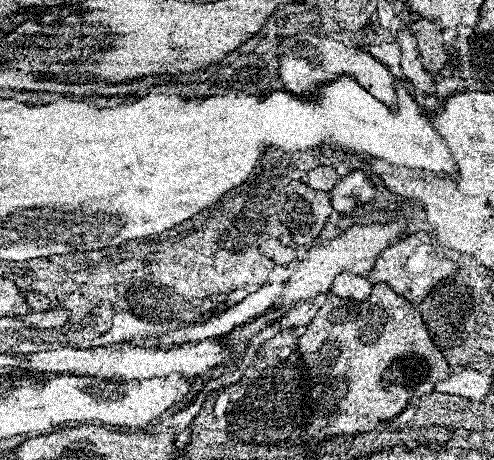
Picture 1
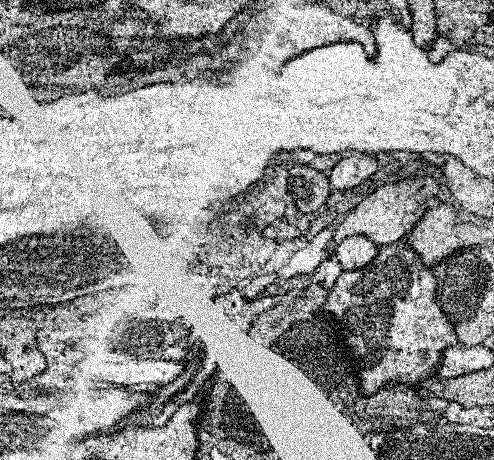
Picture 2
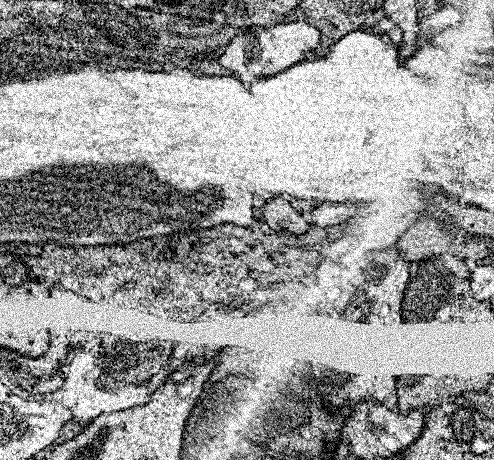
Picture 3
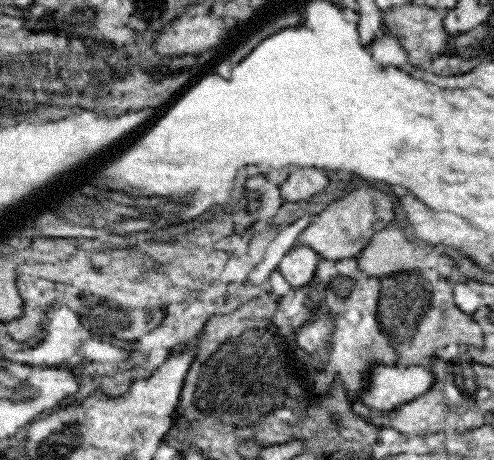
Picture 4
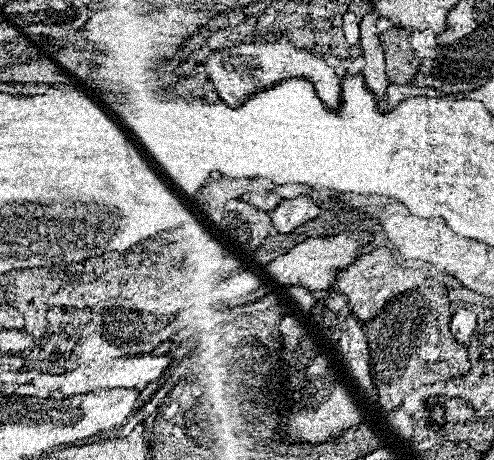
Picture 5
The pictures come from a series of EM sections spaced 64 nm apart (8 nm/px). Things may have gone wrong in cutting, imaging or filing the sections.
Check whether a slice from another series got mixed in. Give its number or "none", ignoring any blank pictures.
none

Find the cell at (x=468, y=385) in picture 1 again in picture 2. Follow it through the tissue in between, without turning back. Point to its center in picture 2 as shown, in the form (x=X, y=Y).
(x=458, y=360)

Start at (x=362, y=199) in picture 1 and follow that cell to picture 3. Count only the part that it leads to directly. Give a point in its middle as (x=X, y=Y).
(x=330, y=214)

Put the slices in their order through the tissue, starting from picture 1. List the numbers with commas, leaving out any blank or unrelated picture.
1, 5, 2, 4, 3

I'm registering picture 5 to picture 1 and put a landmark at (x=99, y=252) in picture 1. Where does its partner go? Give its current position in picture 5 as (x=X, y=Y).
(x=76, y=267)

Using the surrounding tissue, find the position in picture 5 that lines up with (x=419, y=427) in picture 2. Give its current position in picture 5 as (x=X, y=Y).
(x=377, y=451)

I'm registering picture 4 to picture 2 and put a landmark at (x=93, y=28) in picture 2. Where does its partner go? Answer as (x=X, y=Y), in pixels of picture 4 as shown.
(x=79, y=54)

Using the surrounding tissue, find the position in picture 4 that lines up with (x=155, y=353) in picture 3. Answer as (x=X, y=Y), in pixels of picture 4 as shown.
(x=150, y=317)

